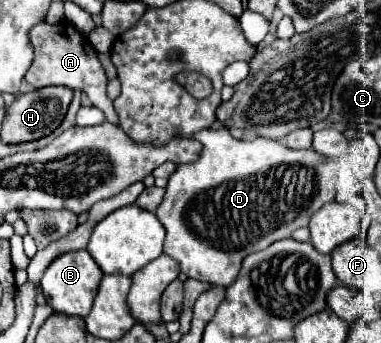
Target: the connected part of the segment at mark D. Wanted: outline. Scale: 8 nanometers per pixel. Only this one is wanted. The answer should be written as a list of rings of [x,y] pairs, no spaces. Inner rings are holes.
[[[206,128],[206,130],[200,130],[194,134],[196,140],[202,142],[202,152],[200,152],[200,158],[196,162],[190,162],[190,164],[180,164],[176,168],[176,172],[168,178],[168,186],[166,186],[166,196],[162,200],[162,204],[158,206],[156,210],[156,216],[158,220],[162,222],[162,226],[166,228],[166,240],[164,240],[164,254],[176,258],[180,262],[180,268],[182,272],[188,276],[188,278],[196,278],[196,280],[202,280],[202,282],[208,282],[208,284],[214,284],[214,286],[230,286],[236,276],[238,276],[238,270],[240,270],[240,264],[242,260],[252,254],[252,252],[258,252],[258,250],[264,250],[268,248],[270,244],[278,242],[278,240],[284,240],[284,238],[290,238],[292,232],[296,228],[302,228],[308,224],[308,218],[322,208],[322,204],[326,202],[332,202],[336,192],[338,192],[338,166],[334,162],[330,162],[330,158],[324,158],[322,154],[314,152],[314,150],[292,150],[288,146],[284,146],[282,142],[276,142],[276,140],[270,140],[270,138],[256,138],[256,140],[236,140],[230,136],[230,132],[226,128],[220,128],[220,130],[212,130],[212,128]]]

